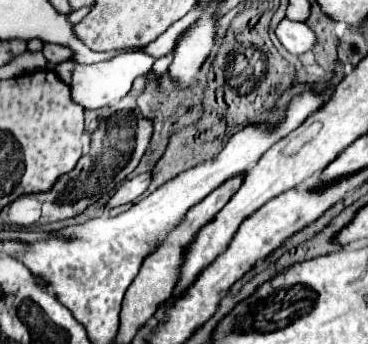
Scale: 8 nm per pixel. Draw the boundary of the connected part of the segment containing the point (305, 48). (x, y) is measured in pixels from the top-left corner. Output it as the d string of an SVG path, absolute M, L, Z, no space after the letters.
M283 18L279 26L275 28L275 34L279 42L295 56L309 52L315 44L315 34L303 24L303 22L293 22L289 18Z

